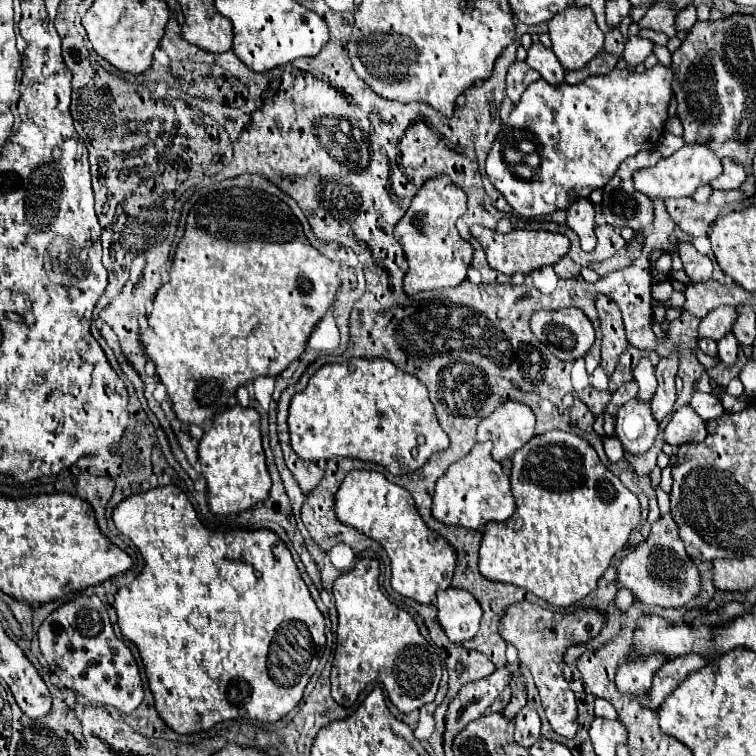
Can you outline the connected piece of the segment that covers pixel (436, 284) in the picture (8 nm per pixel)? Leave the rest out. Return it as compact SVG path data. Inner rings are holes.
M448 175L430 179L412 199L408 211L394 227L394 239L400 243L408 271L404 275L404 293L408 297L420 291L456 287L466 279L466 269L472 261L472 245L460 241L456 221L466 211L466 193L456 187Z

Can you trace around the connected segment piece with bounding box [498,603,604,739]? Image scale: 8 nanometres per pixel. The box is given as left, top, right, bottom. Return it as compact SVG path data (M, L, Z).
M512 603L498 623L500 637L518 649L520 661L530 669L534 677L548 723L558 735L566 739L572 739L576 735L578 713L576 713L576 697L562 677L562 655L568 647L596 637L602 627L604 627L604 615L598 611L584 609L572 615L562 615L550 609L542 609L534 603Z

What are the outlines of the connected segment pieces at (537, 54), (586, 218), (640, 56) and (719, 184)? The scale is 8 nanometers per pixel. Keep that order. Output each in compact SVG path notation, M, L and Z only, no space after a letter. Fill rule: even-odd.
M534 43L528 49L528 59L526 63L536 69L544 81L548 81L550 85L558 85L564 81L564 67L560 65L558 57L552 53L552 49L546 49L542 43Z
M576 199L568 209L568 227L580 237L584 251L592 251L596 247L594 213L596 209L590 199Z
M630 37L626 47L624 47L624 61L632 67L644 63L644 59L652 53L652 41L650 39L644 39L644 37Z
M728 157L722 159L722 165L724 165L722 175L710 181L710 187L712 189L738 189L746 179L746 169L738 161L728 159Z

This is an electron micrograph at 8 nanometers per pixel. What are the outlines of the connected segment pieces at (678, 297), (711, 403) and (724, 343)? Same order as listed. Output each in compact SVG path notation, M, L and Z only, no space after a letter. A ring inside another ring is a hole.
M674 291L674 293L672 294L673 297L671 297L668 301L664 302L664 303L658 303L656 301L653 302L653 308L656 307L657 305L663 305L664 307L666 307L667 309L670 307L674 307L676 309L678 309L680 312L683 312L683 306L685 303L685 296L684 293L679 292L679 291Z
M694 393L690 399L690 405L704 421L716 419L724 413L724 407L720 405L720 401L712 393Z
M732 333L724 335L718 341L718 357L720 357L720 361L726 363L726 365L734 365L736 363L736 353L738 353L736 337L732 337Z

